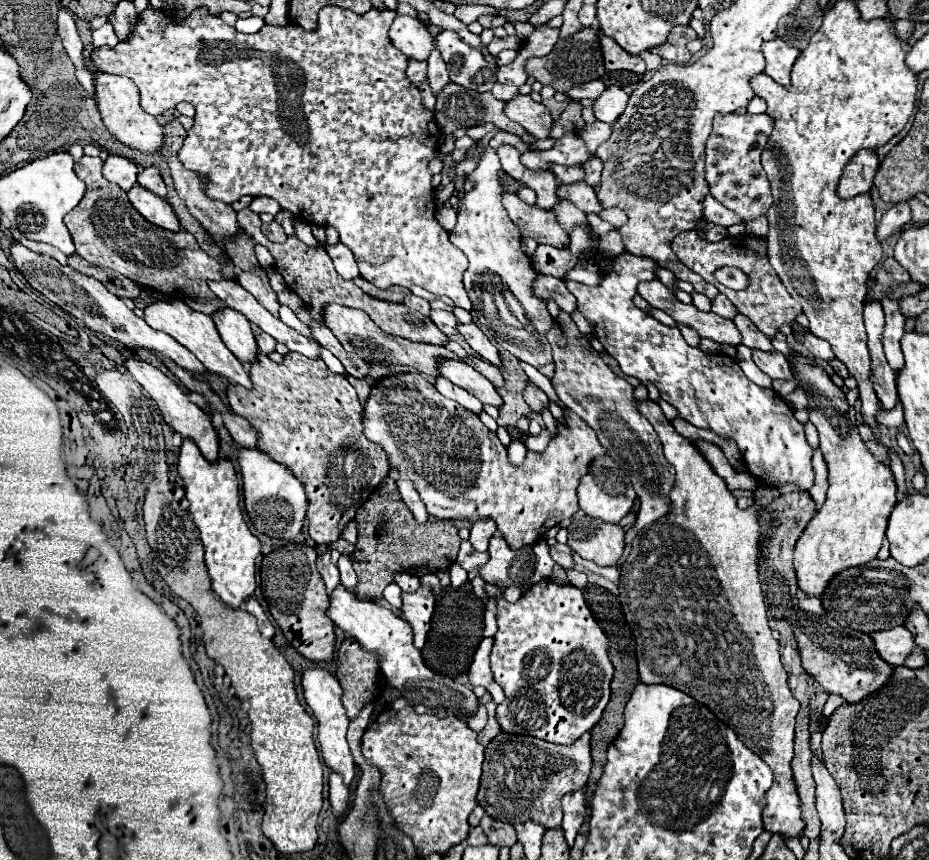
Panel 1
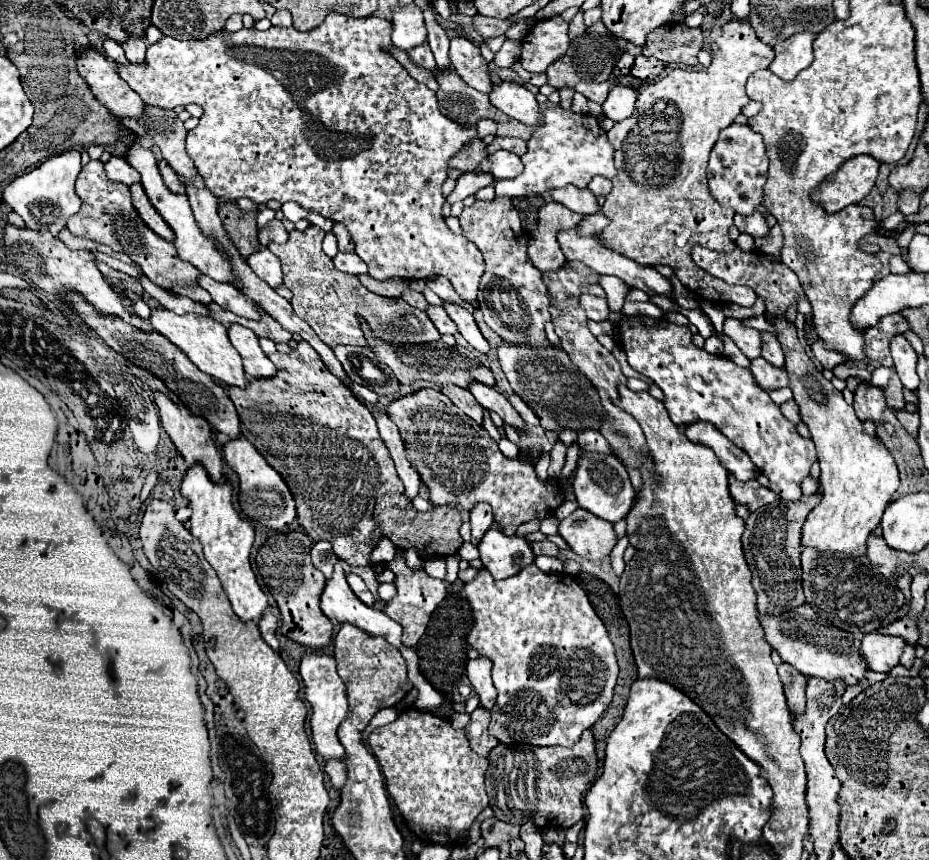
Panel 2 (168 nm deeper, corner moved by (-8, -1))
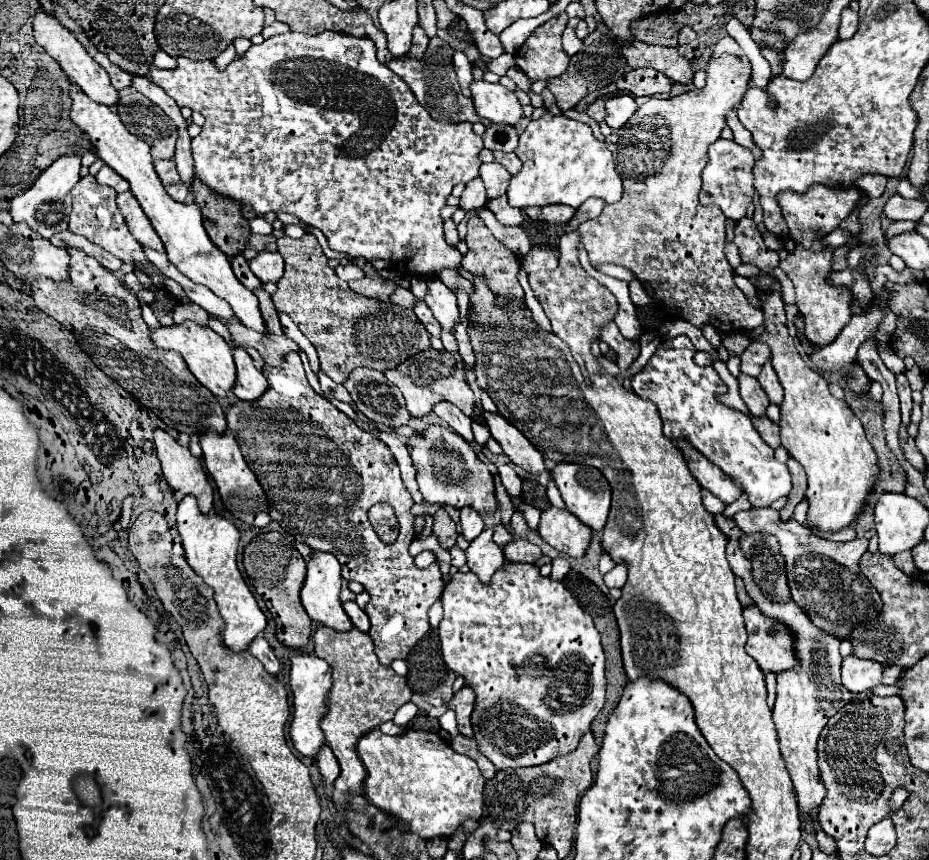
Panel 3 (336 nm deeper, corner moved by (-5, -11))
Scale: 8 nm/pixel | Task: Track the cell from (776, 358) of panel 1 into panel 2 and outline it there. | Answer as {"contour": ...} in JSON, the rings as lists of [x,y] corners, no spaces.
{"contour":[[[756,357],[750,363],[750,371],[754,373],[758,385],[762,385],[762,389],[766,389],[766,391],[772,391],[778,387],[788,387],[788,383],[790,383],[786,369],[776,369],[764,357]]]}

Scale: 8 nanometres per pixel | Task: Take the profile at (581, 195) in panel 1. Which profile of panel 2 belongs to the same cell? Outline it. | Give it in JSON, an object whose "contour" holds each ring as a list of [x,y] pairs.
{"contour":[[[566,185],[562,189],[554,189],[552,199],[566,205],[570,211],[576,211],[582,215],[592,215],[600,211],[596,195],[590,193],[590,189],[576,189],[574,185]]]}

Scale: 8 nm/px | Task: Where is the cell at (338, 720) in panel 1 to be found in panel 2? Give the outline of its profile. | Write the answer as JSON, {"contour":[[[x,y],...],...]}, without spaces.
{"contour":[[[310,653],[310,655],[302,657],[300,677],[304,681],[304,697],[312,705],[310,725],[312,725],[312,743],[314,743],[316,751],[326,761],[330,761],[330,757],[346,761],[346,751],[344,751],[344,747],[342,747],[336,731],[338,731],[340,723],[348,717],[350,707],[348,707],[348,701],[346,701],[344,683],[340,681],[340,675],[336,671],[334,657],[332,655],[322,655],[322,653]]]}

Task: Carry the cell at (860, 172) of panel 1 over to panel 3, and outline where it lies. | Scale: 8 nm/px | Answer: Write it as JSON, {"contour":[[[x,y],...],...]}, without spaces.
{"contour":[[[815,185],[809,187],[805,193],[795,193],[795,191],[783,191],[777,195],[783,219],[789,227],[789,239],[803,245],[805,249],[809,249],[815,241],[815,237],[825,237],[829,235],[833,229],[839,227],[839,223],[857,207],[861,193],[855,187],[849,189],[839,189],[839,187],[823,187],[823,185]]]}

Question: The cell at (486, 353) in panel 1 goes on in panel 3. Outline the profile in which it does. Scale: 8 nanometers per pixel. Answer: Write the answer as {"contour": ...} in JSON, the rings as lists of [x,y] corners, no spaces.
{"contour":[[[427,275],[427,295],[425,295],[425,303],[427,307],[433,311],[435,319],[441,323],[443,329],[453,331],[453,325],[459,321],[459,309],[457,309],[457,299],[451,293],[449,287],[445,287],[441,283],[441,279],[437,275]]]}

